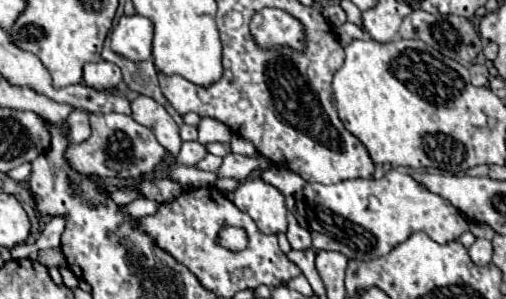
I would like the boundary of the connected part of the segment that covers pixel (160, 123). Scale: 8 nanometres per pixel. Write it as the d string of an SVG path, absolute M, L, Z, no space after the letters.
M138 95L130 105L132 105L132 119L138 121L140 125L152 129L156 139L160 141L160 145L168 153L176 155L182 141L178 135L178 125L168 115L168 111L160 103L156 103L152 97L146 97L146 95Z

